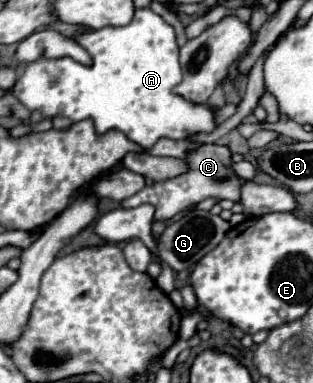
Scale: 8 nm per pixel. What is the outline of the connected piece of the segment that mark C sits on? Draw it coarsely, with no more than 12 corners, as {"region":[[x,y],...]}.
{"region":[[204,143],[184,157],[188,171],[146,185],[122,201],[150,203],[154,221],[206,197],[240,201],[246,179],[224,145]]}

